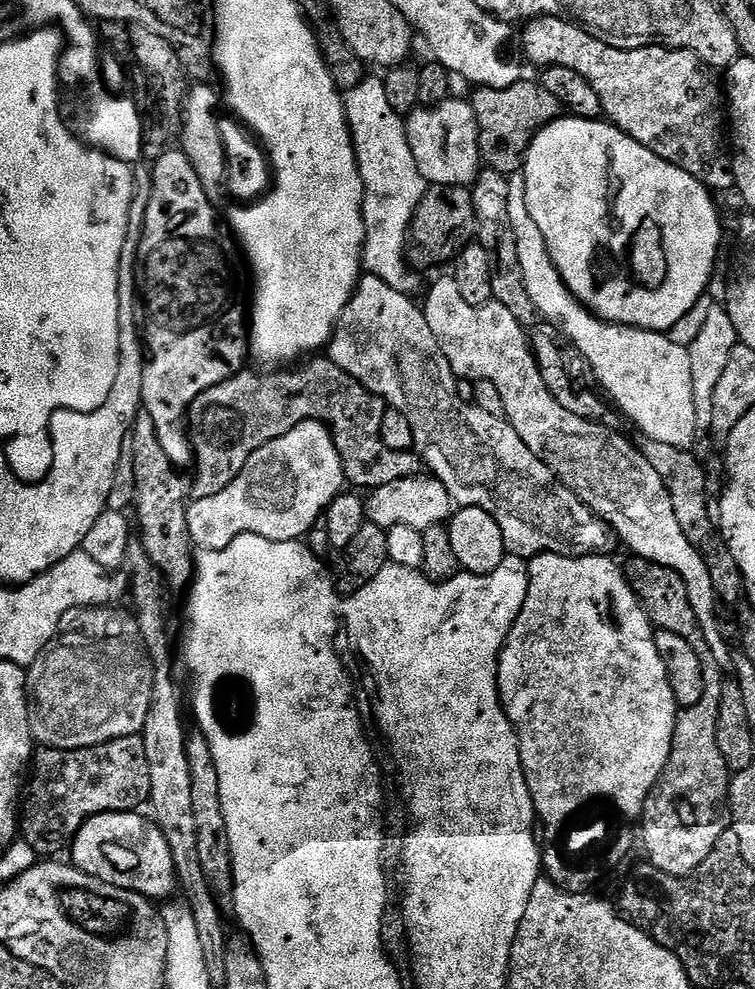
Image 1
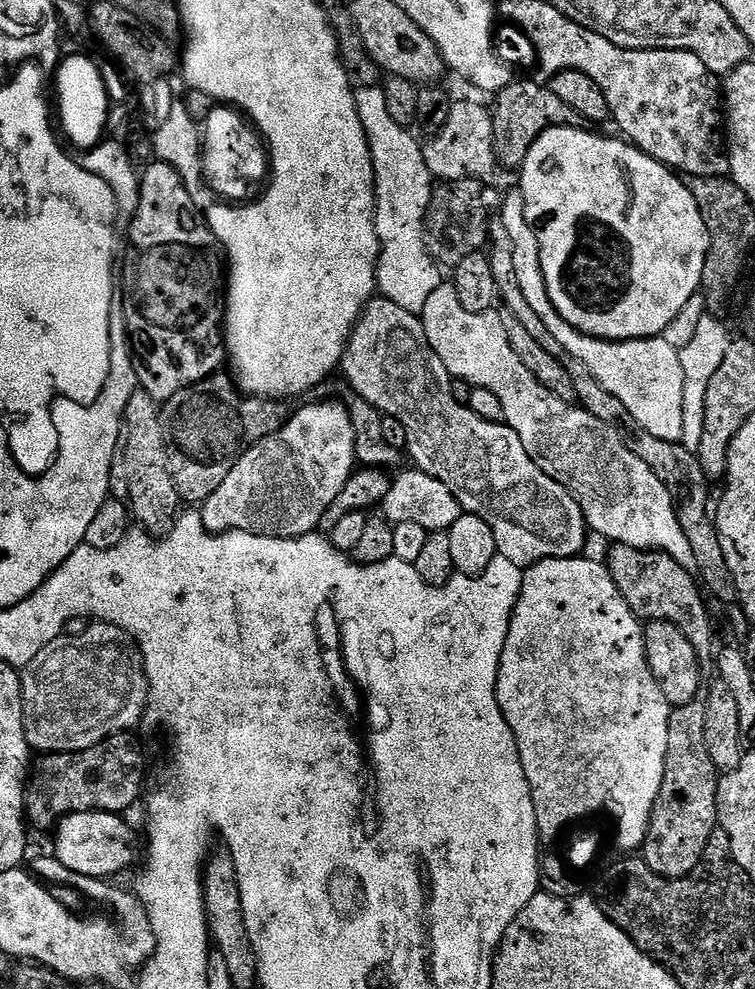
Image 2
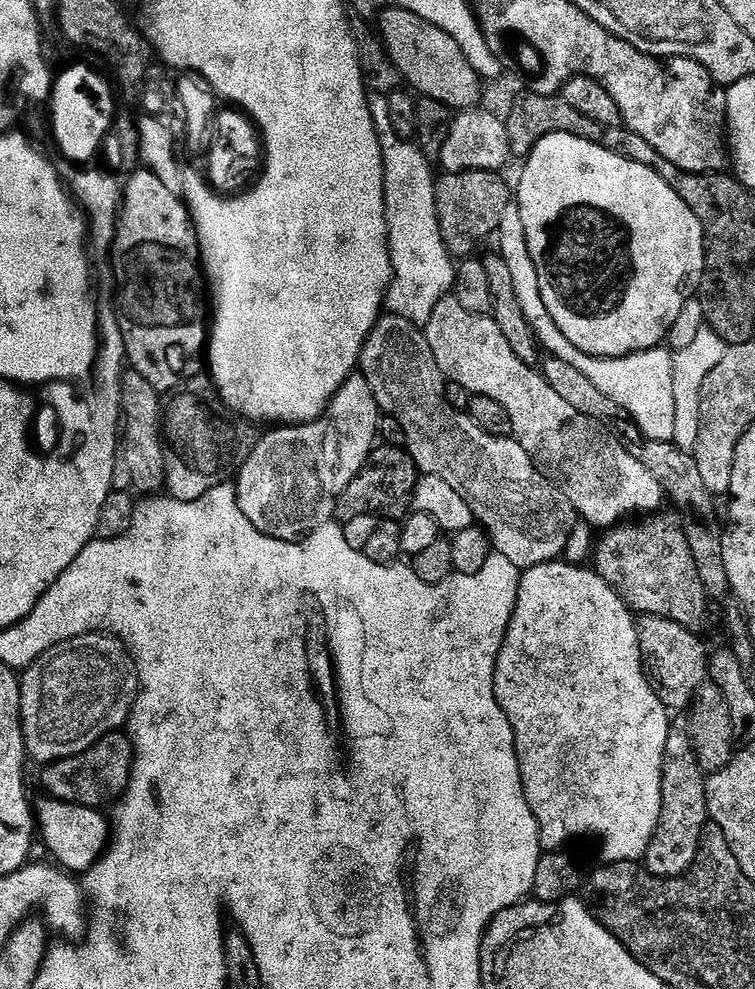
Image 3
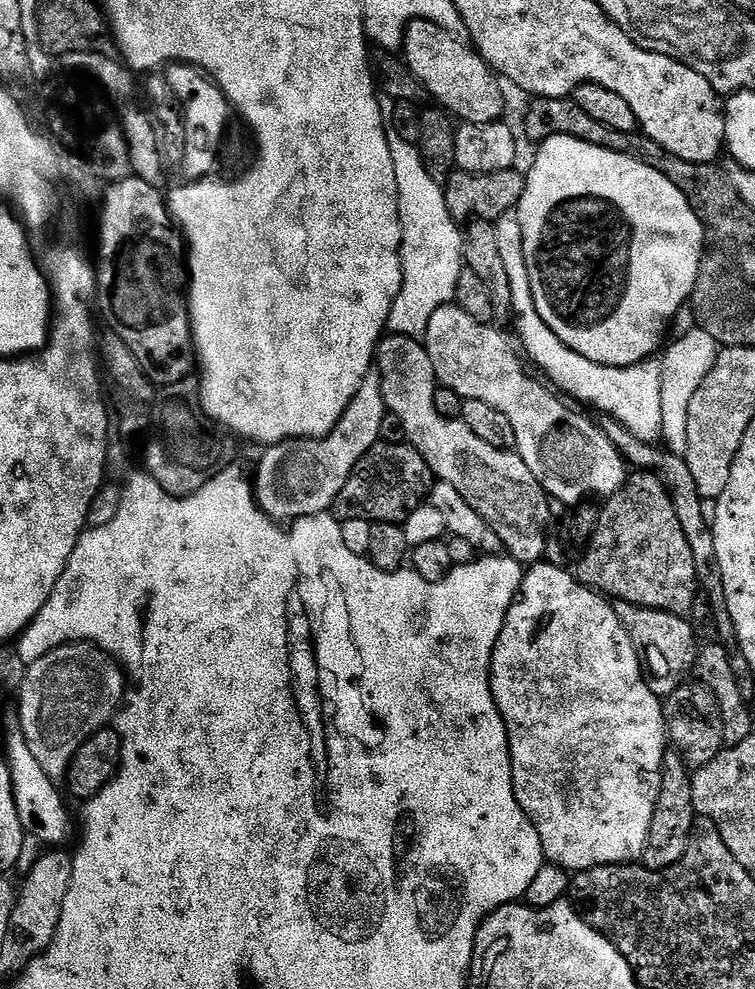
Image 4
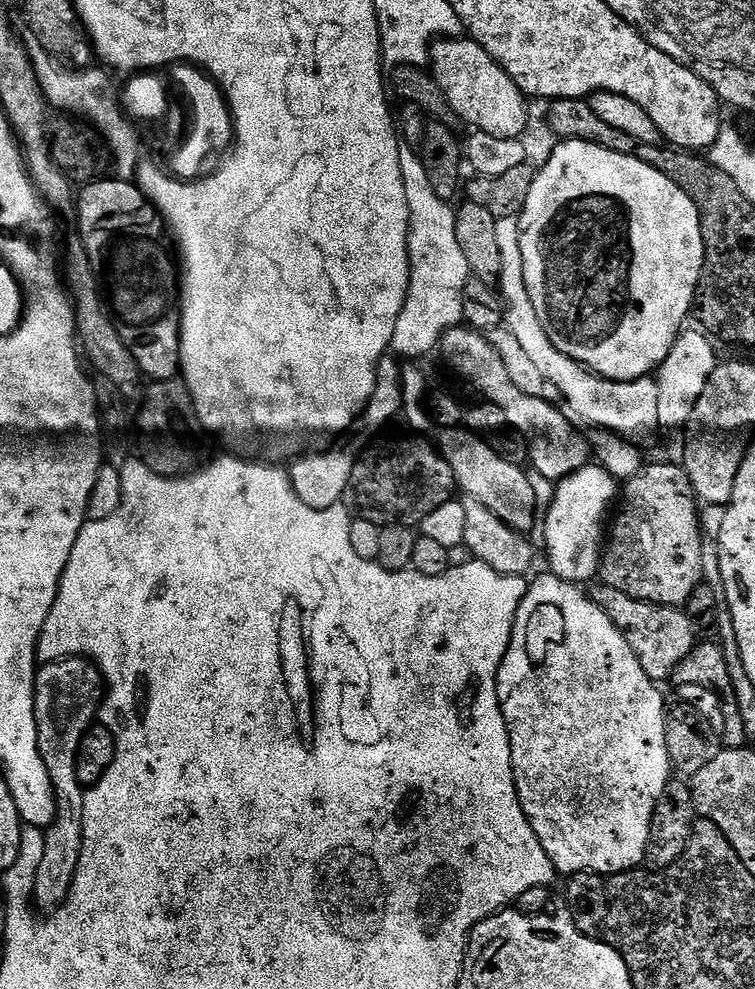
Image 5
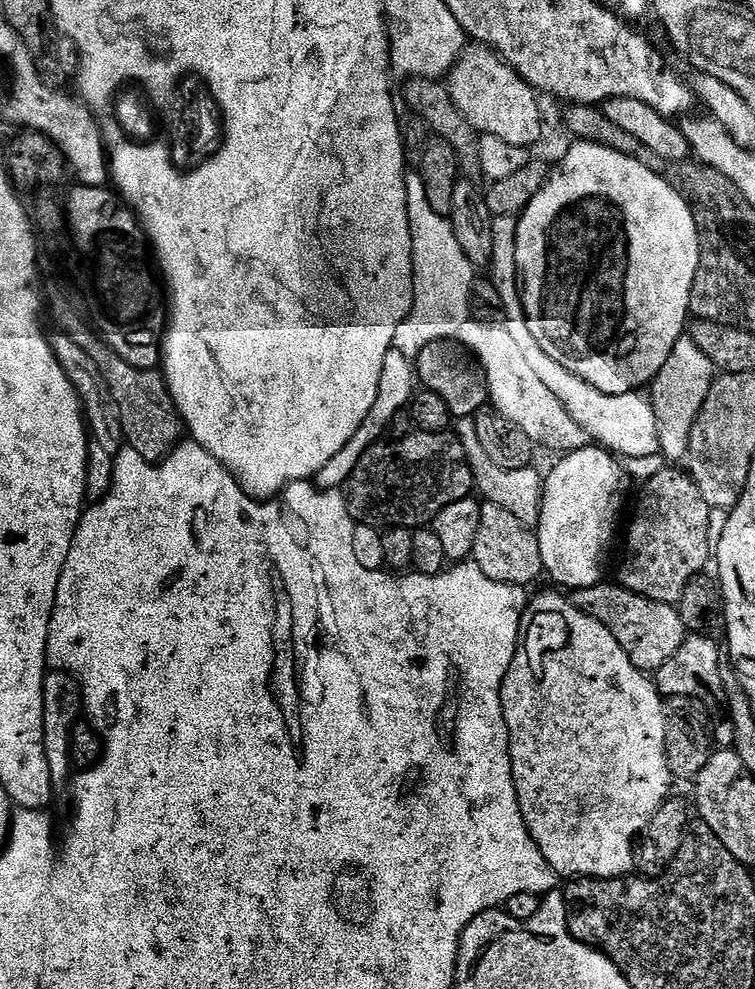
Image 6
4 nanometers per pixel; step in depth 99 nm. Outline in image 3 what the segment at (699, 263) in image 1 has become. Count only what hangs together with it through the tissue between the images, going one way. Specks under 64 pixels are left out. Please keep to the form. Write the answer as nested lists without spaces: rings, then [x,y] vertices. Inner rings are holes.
[[[570,134],[543,136],[532,147],[523,164],[520,185],[514,188],[514,202],[520,207],[530,258],[534,258],[534,266],[538,270],[538,290],[542,294],[542,302],[546,302],[546,310],[550,310],[550,318],[554,318],[558,330],[562,330],[562,334],[566,334],[578,350],[591,356],[629,356],[635,352],[645,352],[648,348],[661,347],[668,339],[670,326],[674,326],[674,318],[678,318],[682,306],[686,306],[686,302],[693,299],[699,289],[704,273],[704,227],[700,225],[694,210],[690,210],[690,206],[686,206],[680,195],[654,170],[638,162],[630,162],[606,150],[601,144]]]

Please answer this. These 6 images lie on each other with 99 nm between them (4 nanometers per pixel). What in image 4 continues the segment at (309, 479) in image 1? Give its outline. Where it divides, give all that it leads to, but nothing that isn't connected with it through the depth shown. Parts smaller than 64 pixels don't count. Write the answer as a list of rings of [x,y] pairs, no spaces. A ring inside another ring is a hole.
[[[379,371],[368,372],[358,394],[330,434],[319,440],[283,440],[263,449],[264,457],[256,468],[258,479],[254,484],[260,509],[277,522],[295,522],[304,516],[325,515],[335,505],[354,466],[374,445],[381,443],[380,431],[384,419],[390,416],[382,384]]]

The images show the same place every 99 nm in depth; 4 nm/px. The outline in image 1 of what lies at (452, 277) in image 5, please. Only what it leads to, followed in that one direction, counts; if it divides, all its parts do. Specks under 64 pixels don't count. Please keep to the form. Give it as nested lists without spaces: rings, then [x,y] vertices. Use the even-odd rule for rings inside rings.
[[[365,78],[361,84],[354,86],[344,96],[344,112],[348,116],[348,128],[352,131],[352,145],[356,151],[358,170],[362,174],[364,187],[364,262],[363,271],[374,278],[382,278],[386,286],[394,286],[399,292],[415,293],[420,280],[408,269],[408,260],[404,251],[410,248],[410,229],[412,215],[418,210],[426,191],[426,182],[418,170],[418,162],[414,162],[414,154],[410,154],[410,142],[406,120],[401,113],[390,106],[386,98],[386,86],[383,79]]]

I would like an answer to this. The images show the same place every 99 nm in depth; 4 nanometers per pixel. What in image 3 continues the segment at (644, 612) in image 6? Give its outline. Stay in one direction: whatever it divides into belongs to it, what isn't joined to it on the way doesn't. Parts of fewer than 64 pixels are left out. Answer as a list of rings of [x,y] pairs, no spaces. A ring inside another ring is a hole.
[[[640,616],[636,620],[636,633],[640,655],[644,658],[644,670],[652,683],[654,694],[658,694],[669,710],[687,709],[696,697],[697,690],[708,680],[709,649],[704,649],[703,642],[696,637],[699,635],[693,629],[678,626],[678,622],[670,622],[670,618]]]

